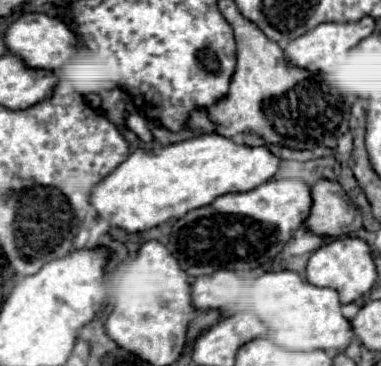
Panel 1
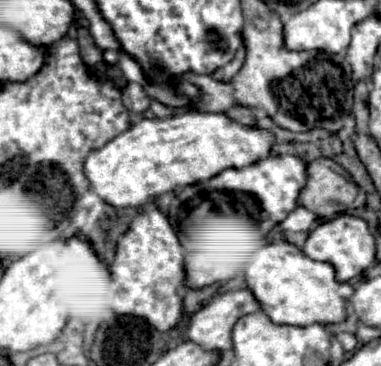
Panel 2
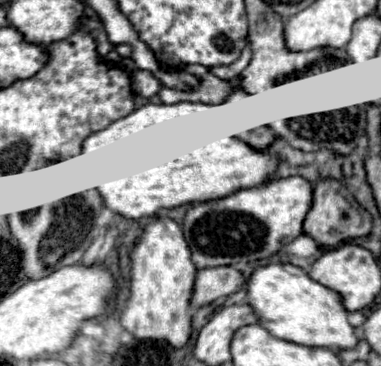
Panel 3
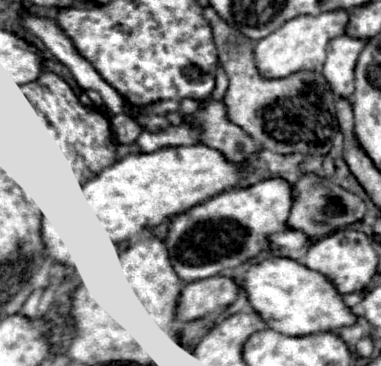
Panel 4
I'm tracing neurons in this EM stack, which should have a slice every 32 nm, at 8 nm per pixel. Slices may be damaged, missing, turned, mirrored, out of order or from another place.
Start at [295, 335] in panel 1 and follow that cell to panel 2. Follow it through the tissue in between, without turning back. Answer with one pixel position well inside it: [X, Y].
[291, 289]

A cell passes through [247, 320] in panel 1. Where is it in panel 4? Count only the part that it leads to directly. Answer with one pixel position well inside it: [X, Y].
[219, 355]

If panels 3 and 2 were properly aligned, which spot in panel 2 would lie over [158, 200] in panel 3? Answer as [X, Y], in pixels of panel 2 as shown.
[143, 188]

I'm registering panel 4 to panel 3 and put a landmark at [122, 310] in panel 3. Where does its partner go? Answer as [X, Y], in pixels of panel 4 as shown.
[73, 346]

